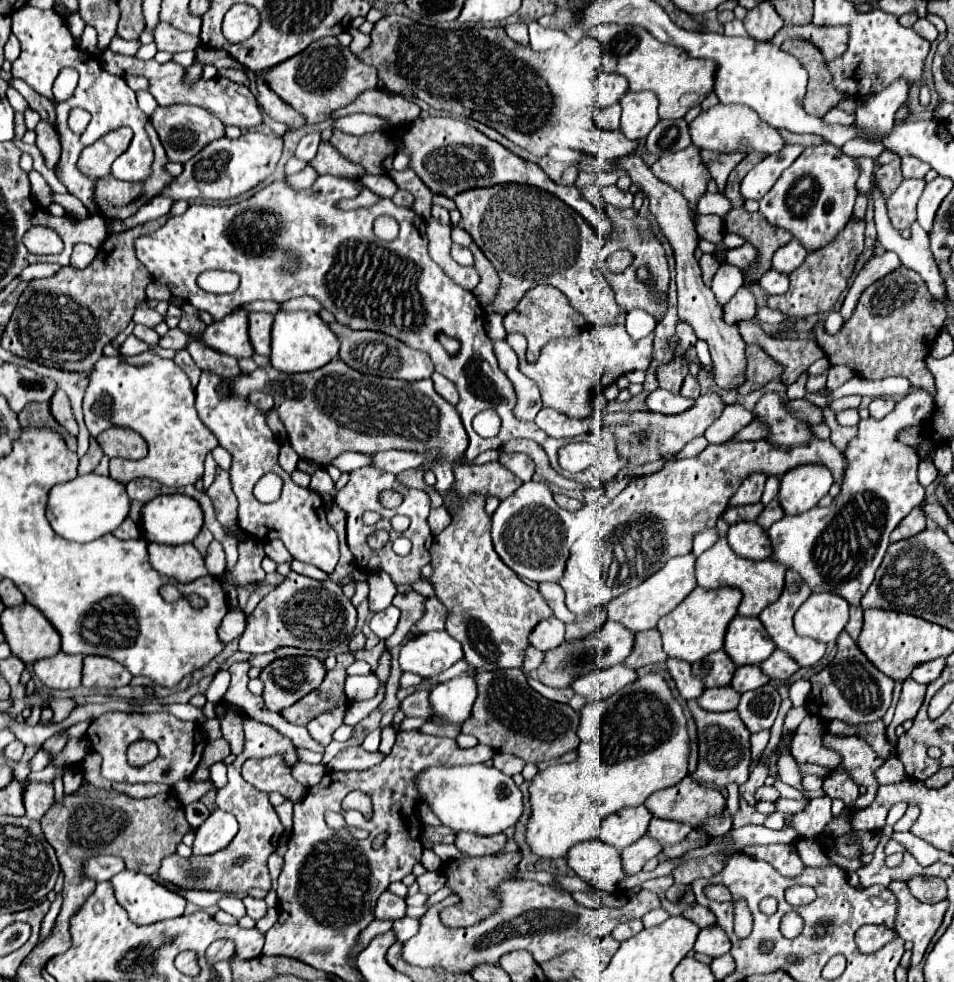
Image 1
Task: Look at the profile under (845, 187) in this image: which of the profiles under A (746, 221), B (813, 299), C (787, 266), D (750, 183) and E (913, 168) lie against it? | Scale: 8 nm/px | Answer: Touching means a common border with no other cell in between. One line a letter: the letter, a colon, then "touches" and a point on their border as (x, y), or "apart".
A: touches (774, 225)
B: touches (833, 238)
C: touches (801, 244)
D: touches (780, 174)
E: apart

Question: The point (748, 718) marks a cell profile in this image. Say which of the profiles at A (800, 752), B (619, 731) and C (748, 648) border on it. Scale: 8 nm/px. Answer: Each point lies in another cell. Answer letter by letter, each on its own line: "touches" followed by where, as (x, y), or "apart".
A: apart
B: apart
C: apart

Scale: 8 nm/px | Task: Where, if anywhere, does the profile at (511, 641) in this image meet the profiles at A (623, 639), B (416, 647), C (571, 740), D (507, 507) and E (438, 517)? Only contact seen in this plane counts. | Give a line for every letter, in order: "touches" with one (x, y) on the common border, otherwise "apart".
A: touches (538, 665)
B: touches (456, 640)
C: touches (504, 668)
D: touches (496, 551)
E: touches (446, 527)

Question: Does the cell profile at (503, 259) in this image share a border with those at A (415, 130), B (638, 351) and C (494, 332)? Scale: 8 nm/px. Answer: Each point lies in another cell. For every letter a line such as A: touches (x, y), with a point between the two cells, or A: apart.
A: touches (542, 190)
B: touches (608, 324)
C: touches (495, 313)

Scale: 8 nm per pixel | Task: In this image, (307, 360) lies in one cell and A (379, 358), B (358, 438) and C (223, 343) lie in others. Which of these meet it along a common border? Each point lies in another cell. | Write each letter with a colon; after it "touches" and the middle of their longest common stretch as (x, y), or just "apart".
A: touches (336, 338)
B: touches (302, 371)
C: apart

